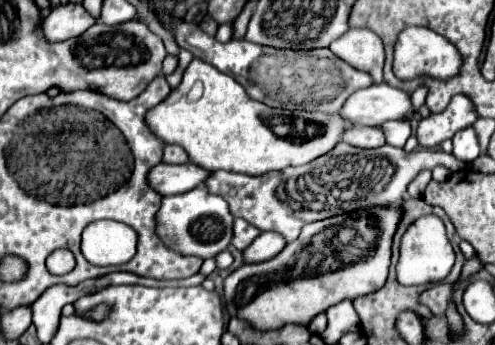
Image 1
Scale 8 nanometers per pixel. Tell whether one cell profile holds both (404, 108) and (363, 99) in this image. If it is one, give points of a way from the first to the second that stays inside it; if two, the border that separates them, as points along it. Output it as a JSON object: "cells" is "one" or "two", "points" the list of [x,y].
{"cells":"one","points":[[383,110]]}

